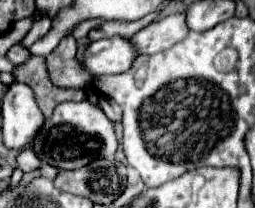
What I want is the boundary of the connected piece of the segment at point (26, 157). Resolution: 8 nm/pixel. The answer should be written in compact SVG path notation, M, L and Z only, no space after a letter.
M26 148L19 152L17 156L17 167L22 171L33 171L41 166L41 160L30 149Z

